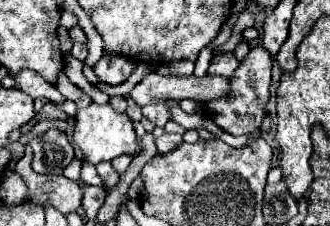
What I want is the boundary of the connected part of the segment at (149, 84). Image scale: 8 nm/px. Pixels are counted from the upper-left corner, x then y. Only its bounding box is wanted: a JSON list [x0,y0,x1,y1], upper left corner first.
[131,72,227,104]

